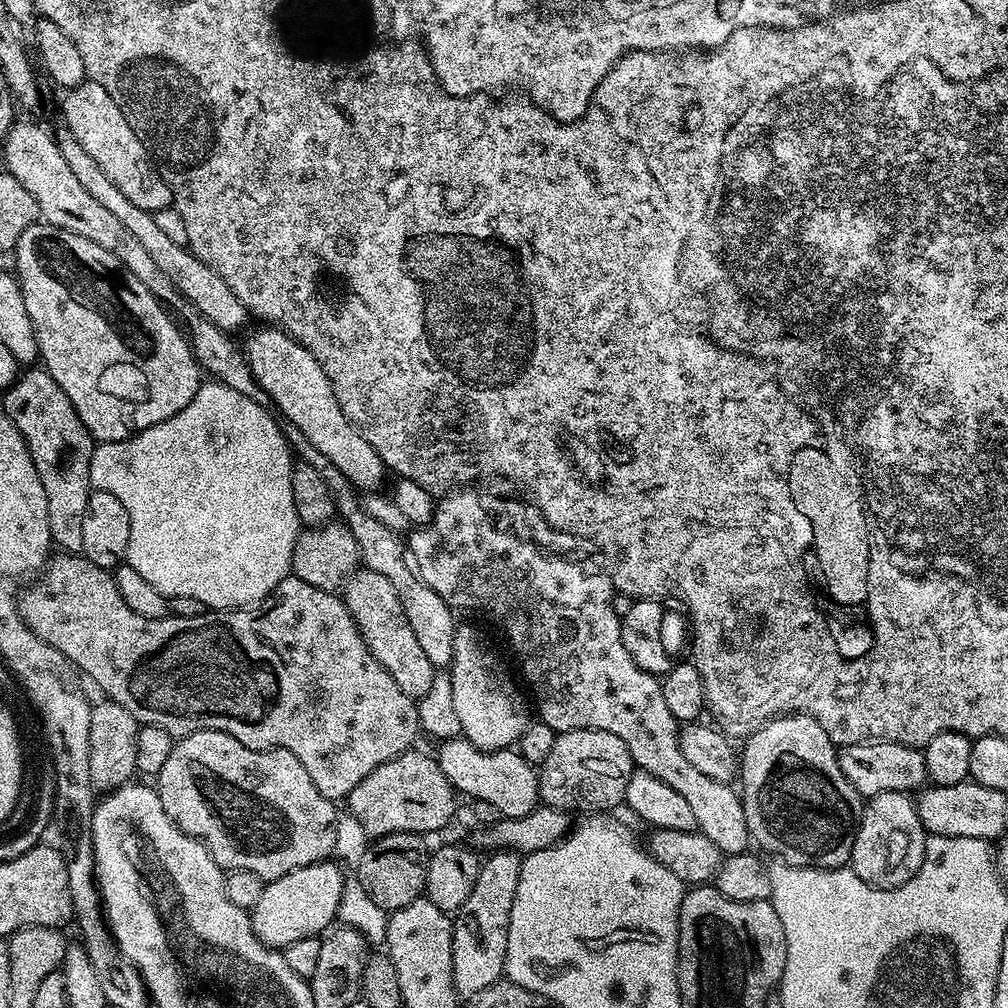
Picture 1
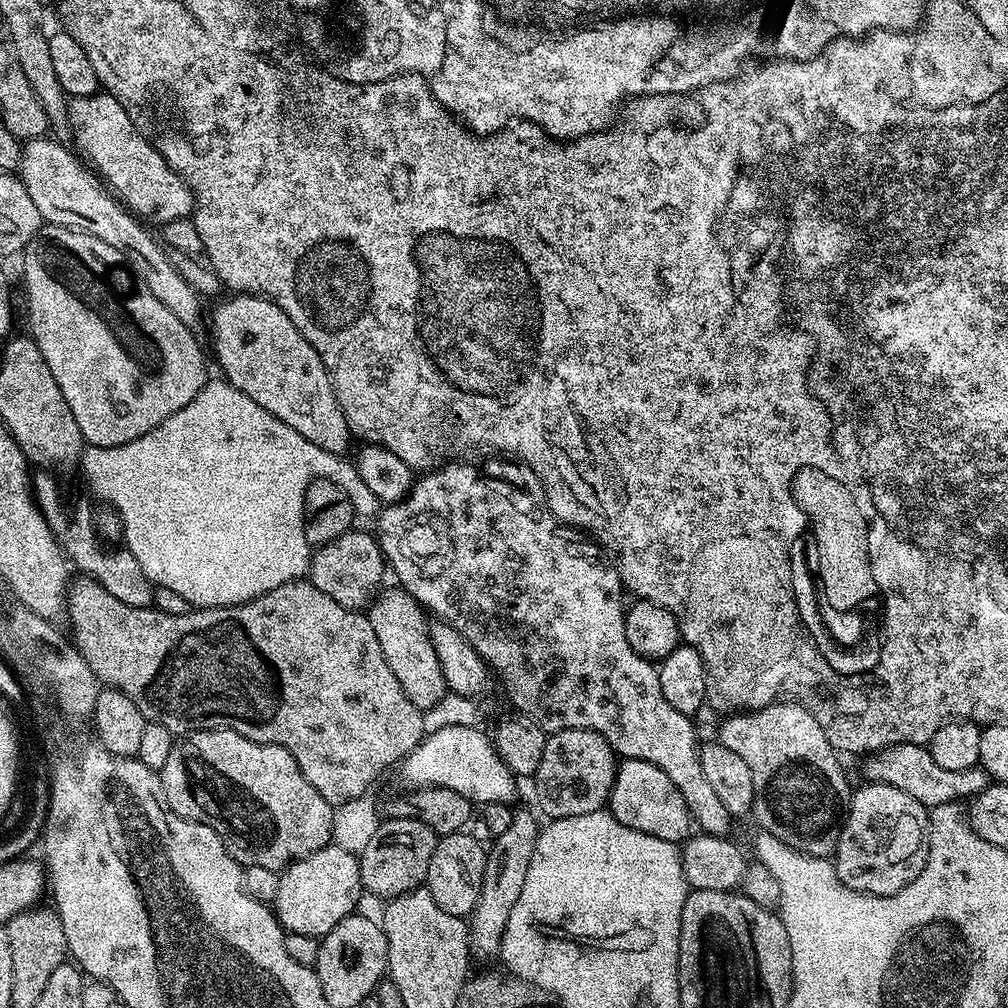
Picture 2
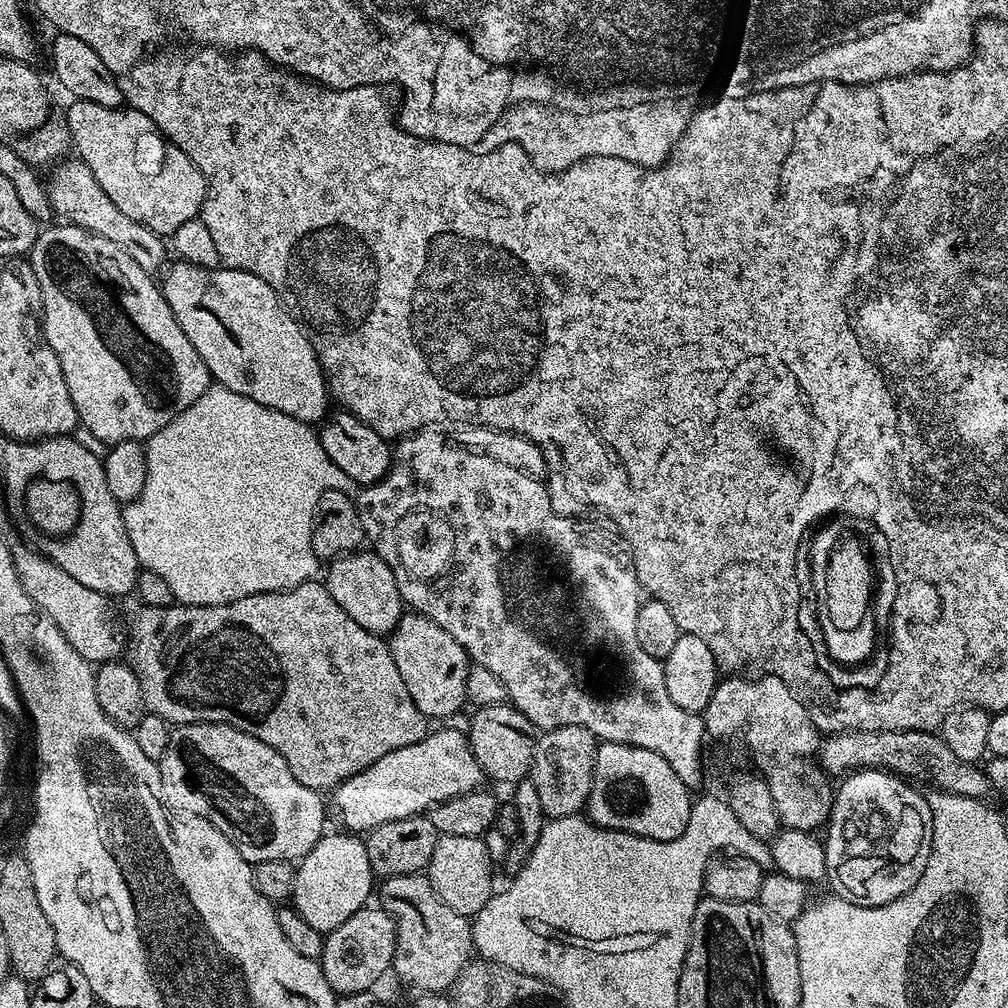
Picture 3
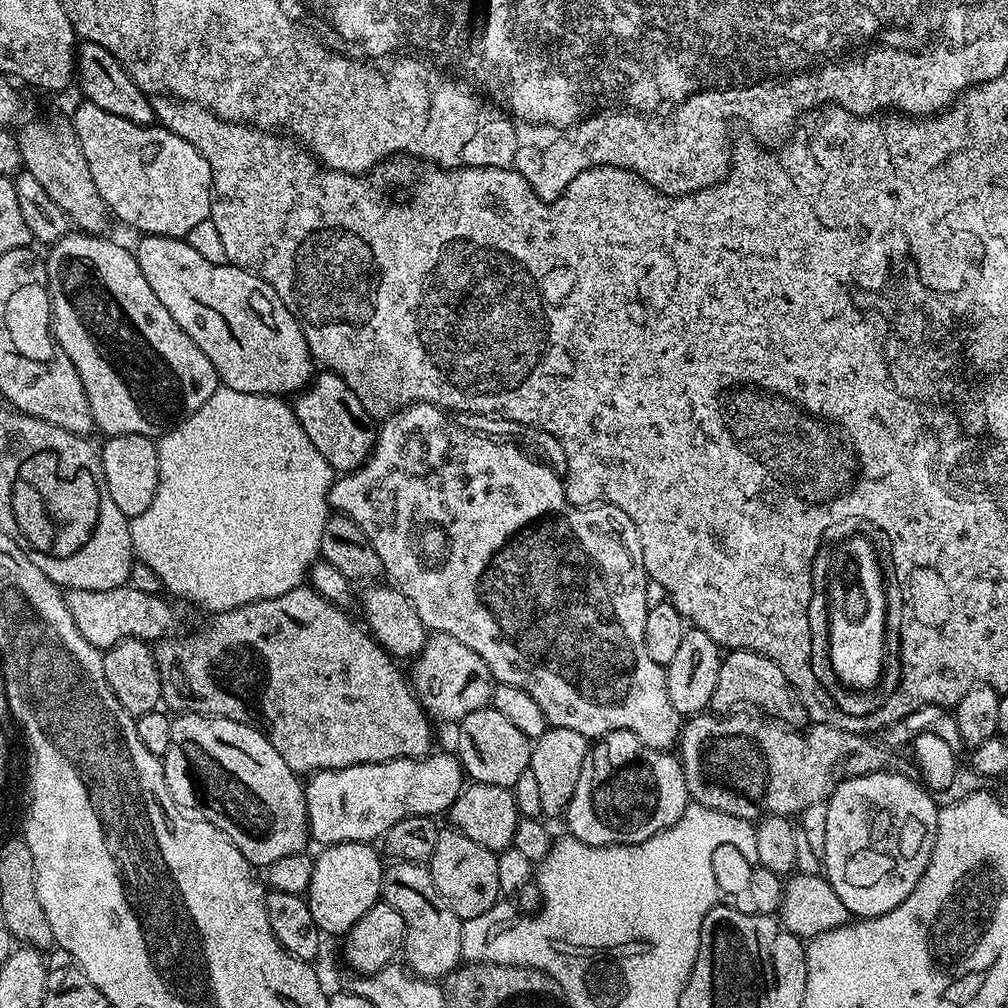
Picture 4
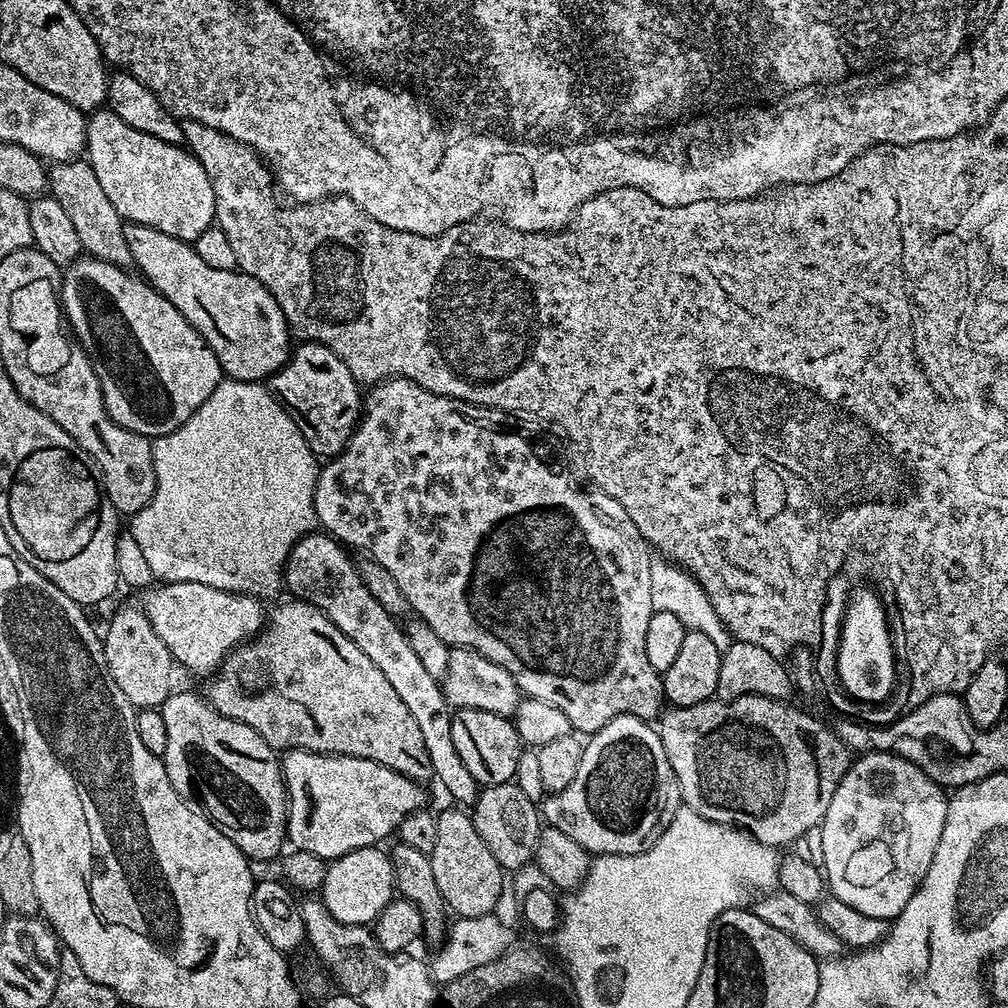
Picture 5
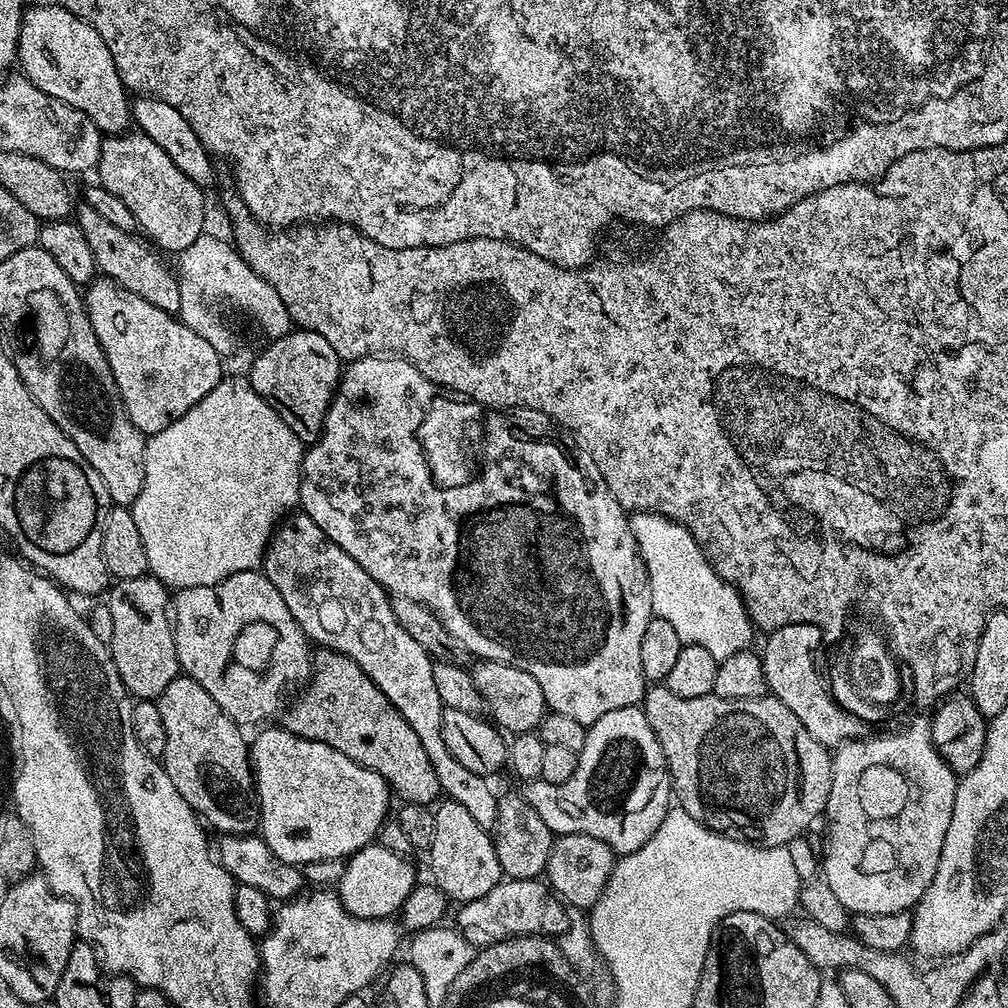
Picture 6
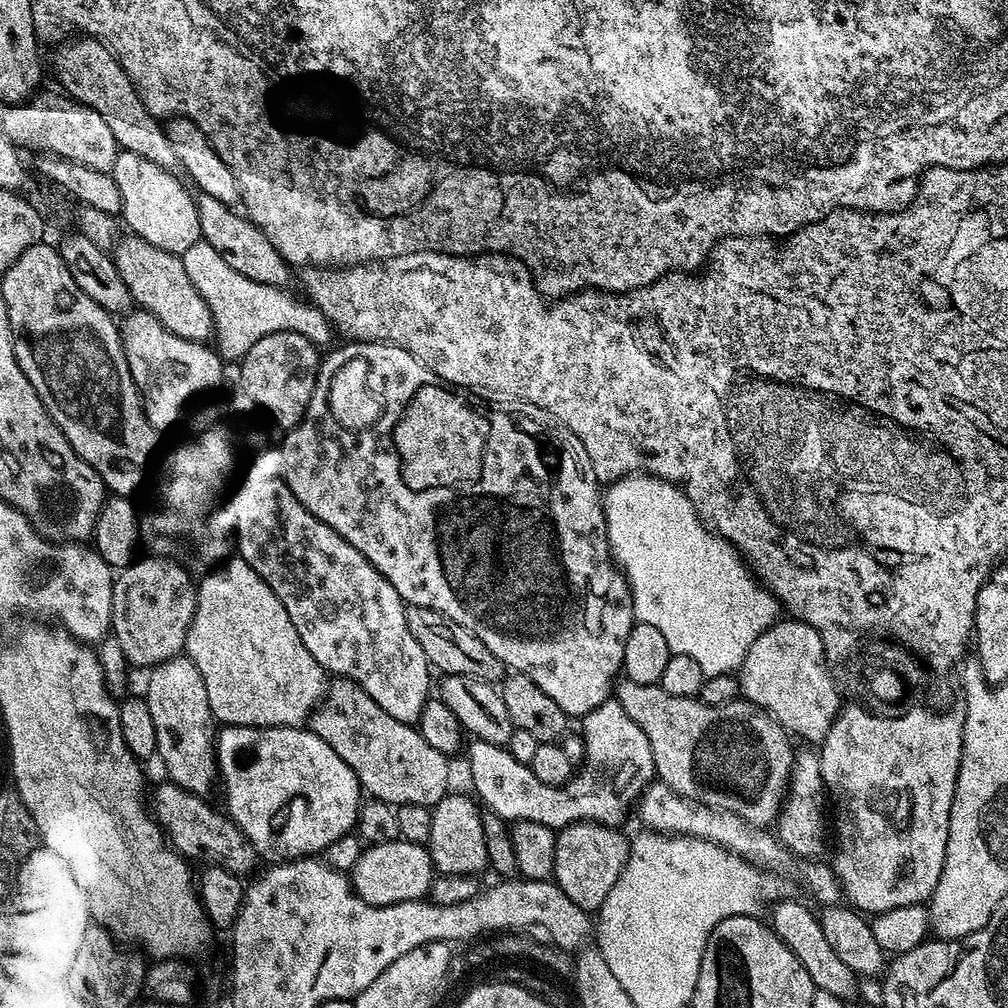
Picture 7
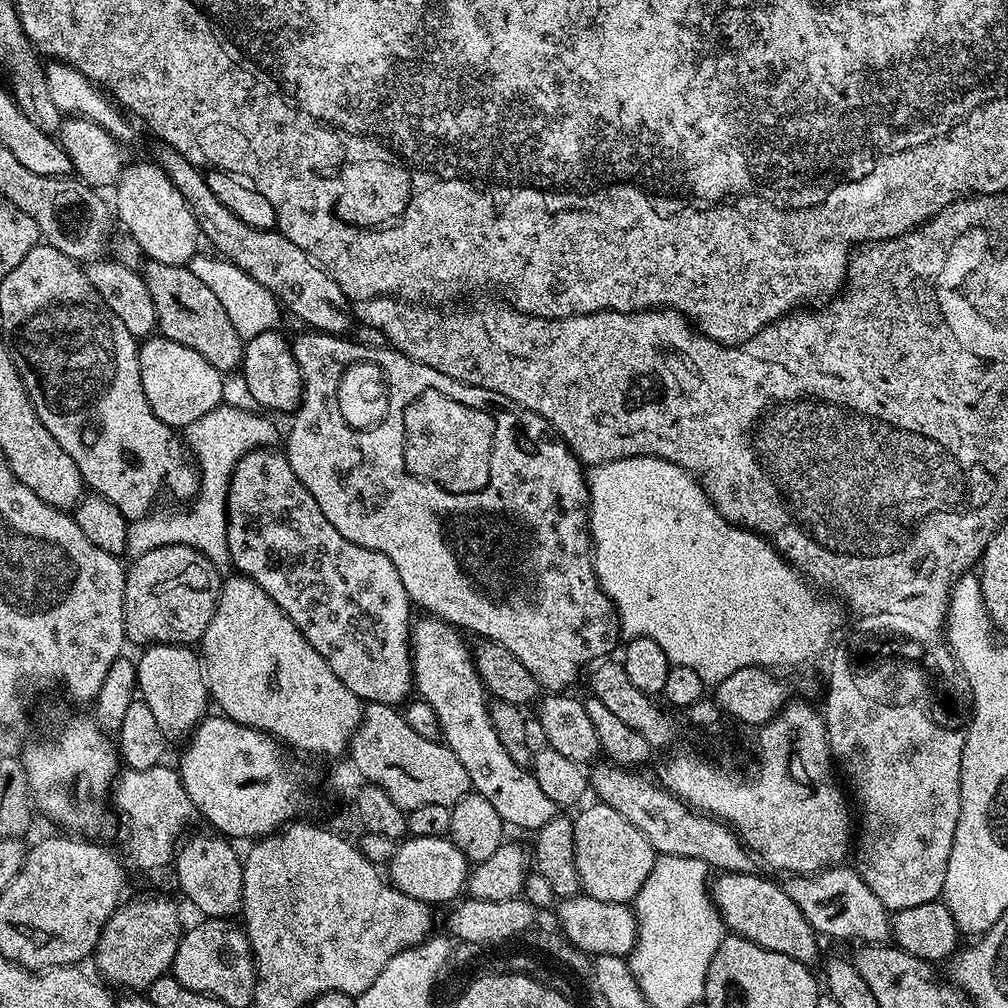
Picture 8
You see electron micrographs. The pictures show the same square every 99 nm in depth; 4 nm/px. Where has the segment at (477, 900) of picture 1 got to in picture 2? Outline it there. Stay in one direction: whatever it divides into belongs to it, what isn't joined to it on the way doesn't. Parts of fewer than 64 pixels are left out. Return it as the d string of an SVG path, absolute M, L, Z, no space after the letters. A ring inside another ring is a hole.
M517 807L513 811L510 827L495 836L487 849L482 894L470 917L470 948L475 955L477 952L480 956L495 957L500 951L510 910L514 910L514 902L518 902L522 886L526 886L526 870L530 866L530 858L534 858L536 837L540 834L541 825L536 824L537 813L533 812Z

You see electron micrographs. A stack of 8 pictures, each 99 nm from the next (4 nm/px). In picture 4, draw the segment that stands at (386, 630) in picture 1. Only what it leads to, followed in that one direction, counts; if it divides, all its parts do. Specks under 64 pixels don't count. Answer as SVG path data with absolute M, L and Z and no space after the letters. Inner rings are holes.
M432 632L411 664L410 683L429 717L459 722L466 718L466 714L489 707L493 699L492 671L474 650L470 650L470 646L462 646L462 642L450 638L450 634Z

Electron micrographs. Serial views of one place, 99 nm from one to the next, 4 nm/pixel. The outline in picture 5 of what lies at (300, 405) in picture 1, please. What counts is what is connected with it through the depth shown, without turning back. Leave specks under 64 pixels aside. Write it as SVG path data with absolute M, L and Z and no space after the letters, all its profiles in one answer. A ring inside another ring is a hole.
M125 223L126 246L130 246L130 254L135 271L152 287L165 296L194 326L196 333L210 346L214 358L218 358L221 373L233 380L267 381L287 362L290 355L290 329L278 302L252 276L233 269L215 269L207 265L199 257L195 247L187 240L170 238L170 234L162 234L162 230L154 230L150 226Z

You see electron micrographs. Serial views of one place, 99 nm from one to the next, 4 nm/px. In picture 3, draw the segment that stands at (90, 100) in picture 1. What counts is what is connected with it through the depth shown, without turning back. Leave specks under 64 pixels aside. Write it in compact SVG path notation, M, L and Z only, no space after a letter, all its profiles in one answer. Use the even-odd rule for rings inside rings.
M73 99L71 103L66 108L71 147L79 160L90 166L90 174L94 174L98 186L106 190L106 198L110 198L110 202L114 202L114 206L118 206L122 214L134 218L134 222L142 222L142 226L165 238L171 237L184 222L201 215L204 198L208 195L208 184L202 170L194 166L194 162L190 162L183 150L169 142L154 126L154 122L146 118L146 114L127 106L111 108L98 106L98 102L78 99Z

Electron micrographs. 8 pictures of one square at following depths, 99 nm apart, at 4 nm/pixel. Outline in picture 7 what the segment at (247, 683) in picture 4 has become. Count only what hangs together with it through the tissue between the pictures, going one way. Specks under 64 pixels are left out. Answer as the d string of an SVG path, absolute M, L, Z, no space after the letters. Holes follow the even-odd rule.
M336 678L331 681L329 692L323 706L311 717L311 731L322 738L354 770L360 780L360 787L371 799L385 800L387 804L399 806L402 804L427 804L435 806L444 796L449 795L448 783L452 780L452 768L449 757L444 756L413 725L398 722L398 718L390 718L366 690L362 690L353 680Z

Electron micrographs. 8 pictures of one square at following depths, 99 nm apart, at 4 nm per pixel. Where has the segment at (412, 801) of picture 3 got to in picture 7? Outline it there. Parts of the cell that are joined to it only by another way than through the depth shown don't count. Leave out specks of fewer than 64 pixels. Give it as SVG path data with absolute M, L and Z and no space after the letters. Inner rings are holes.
M221 727L216 737L216 763L222 784L224 780L227 815L254 842L261 857L276 856L272 858L281 861L312 858L324 854L329 846L357 827L362 805L360 780L330 745L307 727Z

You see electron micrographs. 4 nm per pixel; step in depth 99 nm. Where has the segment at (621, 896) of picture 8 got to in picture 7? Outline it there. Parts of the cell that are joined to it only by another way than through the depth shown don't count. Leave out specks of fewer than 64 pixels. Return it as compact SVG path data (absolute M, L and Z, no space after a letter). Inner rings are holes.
M580 820L577 824L569 824L566 828L559 829L556 837L556 854L554 856L554 882L568 898L585 912L592 914L601 908L618 878L623 874L630 853L629 837L623 836L620 828L611 828L605 824L595 824L589 820Z

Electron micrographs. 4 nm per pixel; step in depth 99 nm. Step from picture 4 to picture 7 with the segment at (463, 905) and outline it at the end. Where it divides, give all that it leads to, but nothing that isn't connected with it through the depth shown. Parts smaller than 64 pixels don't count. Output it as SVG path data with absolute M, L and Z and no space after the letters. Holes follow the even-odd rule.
M455 792L442 797L432 808L430 851L443 875L476 876L483 868L487 869L490 864L484 833L485 817L480 816L481 805L471 795L468 797Z

